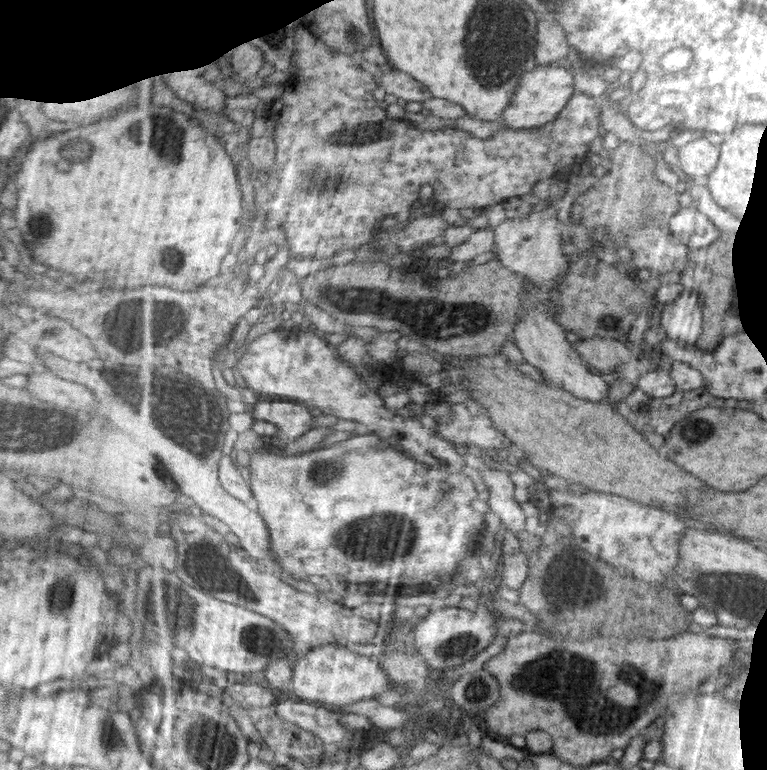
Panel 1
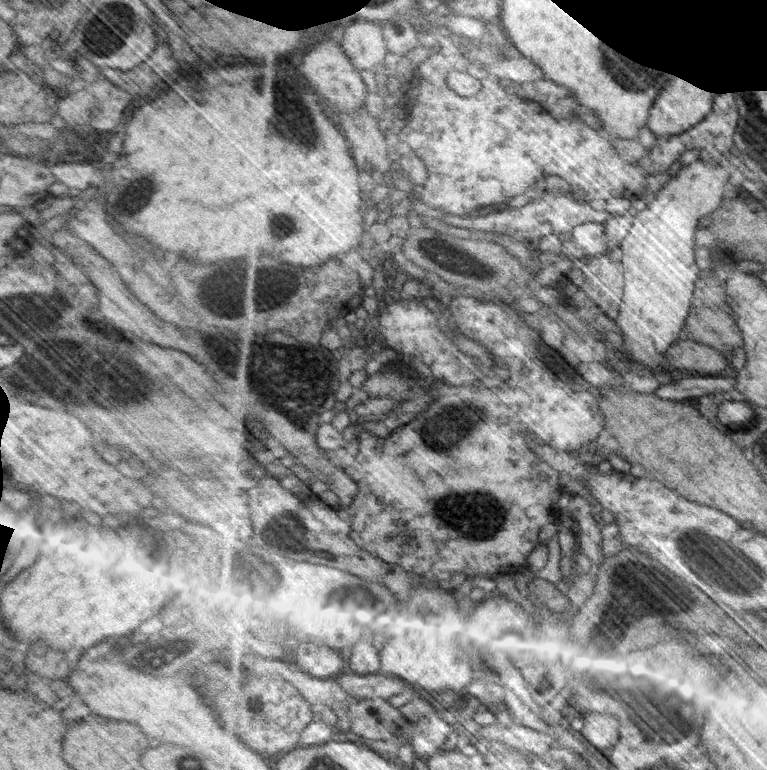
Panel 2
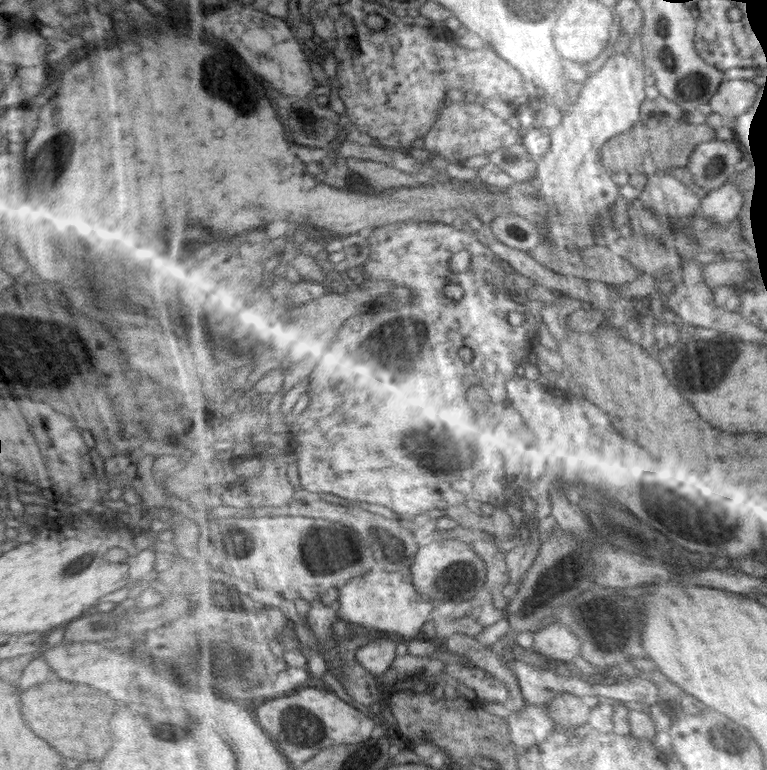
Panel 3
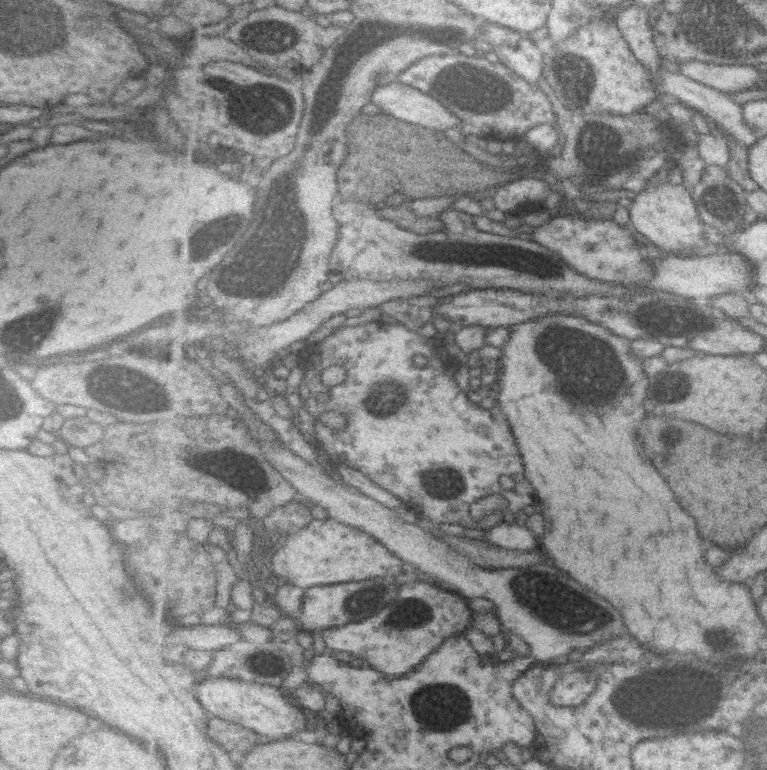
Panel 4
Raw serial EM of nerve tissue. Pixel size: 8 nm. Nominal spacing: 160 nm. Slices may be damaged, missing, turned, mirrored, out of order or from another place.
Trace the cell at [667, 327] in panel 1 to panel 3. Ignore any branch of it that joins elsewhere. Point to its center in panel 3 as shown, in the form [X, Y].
[724, 207]

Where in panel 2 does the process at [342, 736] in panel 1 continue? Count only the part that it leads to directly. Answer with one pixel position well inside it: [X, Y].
[378, 686]

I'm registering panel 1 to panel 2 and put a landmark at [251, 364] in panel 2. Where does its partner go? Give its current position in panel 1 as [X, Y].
[152, 398]

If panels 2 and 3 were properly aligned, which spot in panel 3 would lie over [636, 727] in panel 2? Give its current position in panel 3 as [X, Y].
[590, 649]

